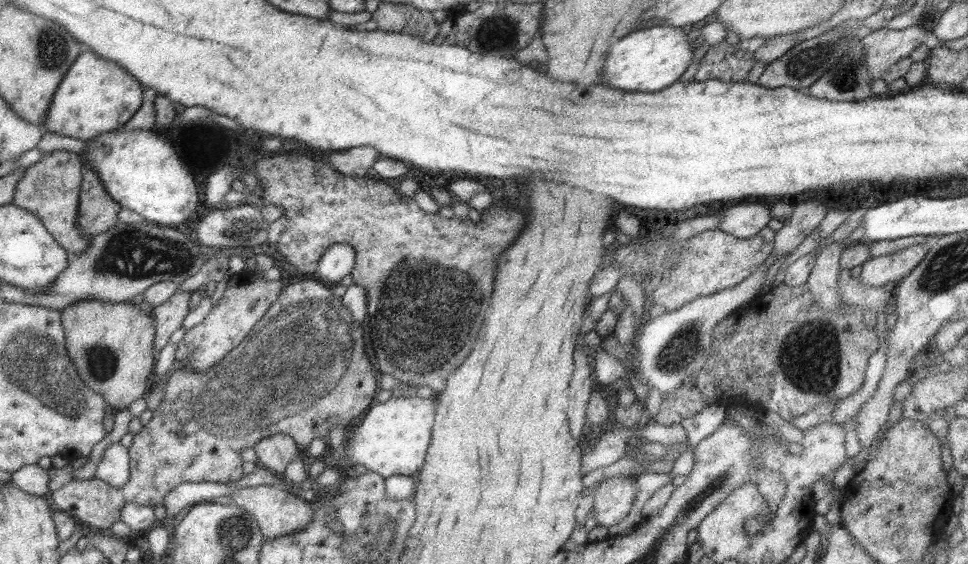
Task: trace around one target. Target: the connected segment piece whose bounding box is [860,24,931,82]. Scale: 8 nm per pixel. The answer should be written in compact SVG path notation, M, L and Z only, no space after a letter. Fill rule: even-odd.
M918 24L901 30L886 28L873 30L860 40L863 44L865 74L873 80L881 79L881 74L889 70L891 64L908 57L915 48L924 44L929 25Z

